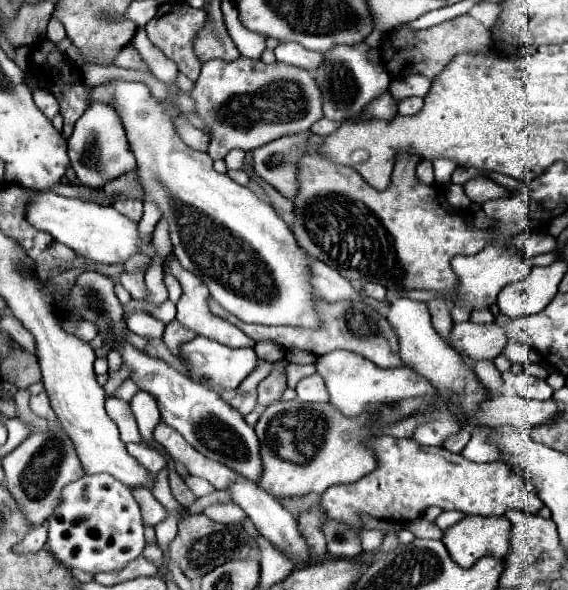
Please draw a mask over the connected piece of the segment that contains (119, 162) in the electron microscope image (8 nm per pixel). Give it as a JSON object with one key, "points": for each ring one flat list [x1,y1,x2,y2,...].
{"points":[[95,102,75,122,73,136,69,138,69,160,79,182,95,188,101,188,105,182,117,178,119,174,135,170,135,156,129,148,121,118,113,106]]}

